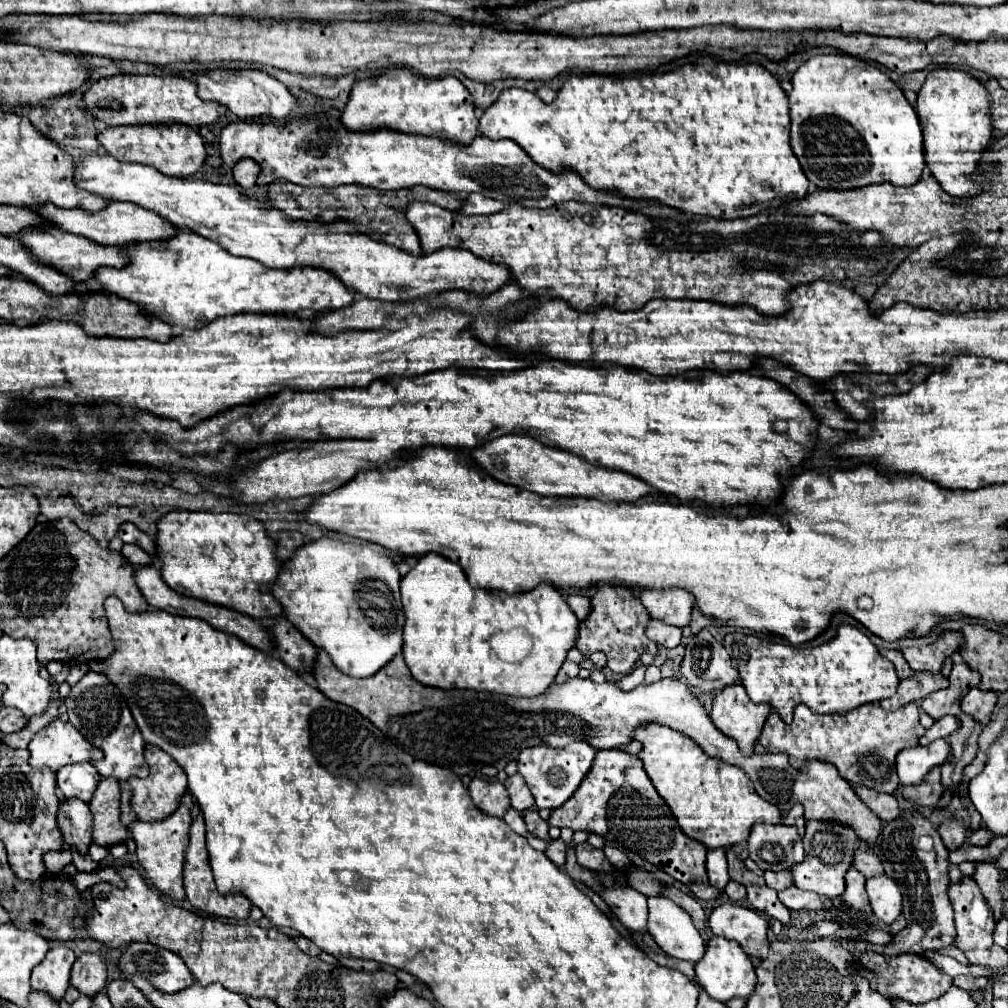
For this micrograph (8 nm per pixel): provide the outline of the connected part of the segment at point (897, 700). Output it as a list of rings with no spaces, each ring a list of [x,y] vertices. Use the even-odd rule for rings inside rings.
[[[926,670],[914,672],[910,678],[900,680],[896,694],[890,698],[884,698],[880,702],[880,706],[884,710],[896,710],[908,702],[920,702],[928,694],[932,694],[940,688],[946,688],[946,686],[948,686],[948,678],[942,676],[940,672],[936,672],[936,674],[926,672]]]

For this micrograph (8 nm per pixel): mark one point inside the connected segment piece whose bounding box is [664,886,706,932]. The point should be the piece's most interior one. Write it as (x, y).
(686, 902)

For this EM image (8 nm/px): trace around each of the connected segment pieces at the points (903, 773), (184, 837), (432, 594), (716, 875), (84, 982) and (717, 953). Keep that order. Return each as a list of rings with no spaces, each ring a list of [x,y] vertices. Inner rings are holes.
[[[940,738],[936,742],[930,742],[926,746],[914,746],[908,750],[902,750],[896,758],[896,770],[902,786],[916,786],[920,784],[926,774],[948,760],[952,748],[950,744]]]
[[[180,802],[180,806],[176,808],[176,812],[172,812],[168,818],[160,820],[160,822],[142,822],[142,820],[134,820],[130,824],[130,834],[136,842],[136,856],[140,866],[146,872],[146,878],[168,898],[172,900],[182,900],[186,898],[184,894],[184,886],[182,886],[182,870],[184,870],[184,856],[186,856],[186,848],[188,848],[188,832],[190,832],[190,806],[186,802]]]
[[[430,552],[418,560],[418,564],[402,578],[402,604],[406,612],[406,624],[404,624],[404,660],[412,672],[412,676],[426,686],[436,688],[464,688],[464,690],[492,690],[500,694],[512,694],[512,696],[536,696],[542,694],[556,678],[562,662],[566,660],[568,650],[576,642],[576,630],[578,630],[578,618],[568,608],[560,592],[550,586],[536,586],[536,590],[530,590],[528,594],[500,594],[490,590],[472,588],[466,580],[466,574],[462,568],[444,558],[442,554]],[[510,628],[522,628],[532,638],[532,650],[530,654],[512,664],[500,660],[490,646],[490,636],[496,632],[504,632]]]
[[[716,848],[716,850],[708,850],[708,860],[706,860],[706,870],[708,870],[708,878],[710,878],[710,884],[716,888],[716,890],[724,890],[726,884],[730,882],[730,876],[728,876],[728,868],[726,868],[726,852]]]
[[[84,952],[76,958],[72,966],[70,984],[78,988],[80,994],[88,994],[90,998],[96,996],[106,986],[106,964],[98,954]]]
[[[714,936],[708,942],[704,958],[696,962],[696,978],[698,978],[698,986],[706,990],[710,998],[718,1002],[728,1002],[732,998],[748,998],[756,986],[756,974],[754,974],[752,960],[740,950],[738,944],[734,944],[732,940],[718,938],[718,936]]]

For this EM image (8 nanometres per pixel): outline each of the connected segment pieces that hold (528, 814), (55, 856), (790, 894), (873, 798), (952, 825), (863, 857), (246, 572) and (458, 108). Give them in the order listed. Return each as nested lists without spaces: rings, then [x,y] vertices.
[[[526,810],[526,812],[524,812],[524,822],[526,822],[526,828],[528,828],[528,832],[530,832],[532,836],[544,838],[544,840],[550,838],[550,834],[548,834],[548,828],[550,828],[550,826],[548,826],[546,820],[542,820],[542,818],[538,816],[536,810]]]
[[[52,850],[48,854],[44,854],[44,864],[50,872],[58,872],[62,870],[66,864],[70,864],[70,850]]]
[[[790,886],[786,888],[784,892],[778,894],[780,902],[784,906],[788,906],[790,910],[808,910],[808,912],[820,912],[820,910],[826,910],[826,904],[824,904],[824,896],[816,894],[816,892],[806,892],[806,890],[800,890],[796,886]]]
[[[852,784],[852,788],[854,788],[856,796],[864,804],[868,804],[880,820],[888,822],[890,818],[896,818],[896,814],[900,812],[898,802],[896,802],[896,798],[892,794],[880,794],[876,790],[870,790],[870,788],[864,788],[864,786],[858,786],[858,784]]]
[[[948,818],[944,824],[940,824],[938,834],[950,852],[966,842],[966,826],[958,818]]]
[[[856,852],[856,858],[854,858],[854,868],[858,872],[862,872],[866,878],[872,878],[872,876],[878,876],[882,874],[882,866],[880,866],[880,860],[876,858],[876,854],[872,852]]]
[[[174,510],[166,514],[158,522],[158,536],[156,536],[158,556],[162,560],[162,578],[164,582],[176,590],[178,594],[198,598],[210,604],[218,604],[240,614],[246,614],[256,620],[266,620],[282,614],[280,602],[272,596],[270,586],[280,572],[280,562],[276,558],[276,542],[268,536],[262,522],[248,516],[248,514],[234,514],[234,512],[188,512],[188,510]]]
[[[390,68],[380,76],[358,80],[354,84],[340,122],[352,132],[374,132],[388,128],[402,134],[430,136],[468,146],[468,142],[478,136],[478,118],[472,102],[470,92],[456,76],[422,78]]]

